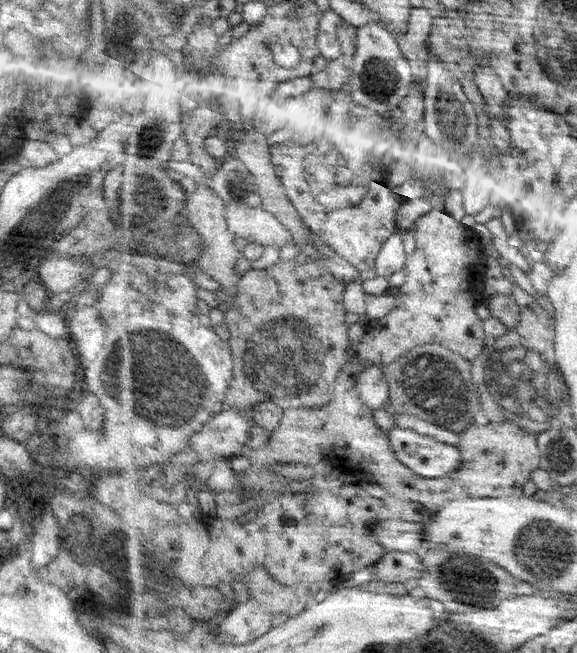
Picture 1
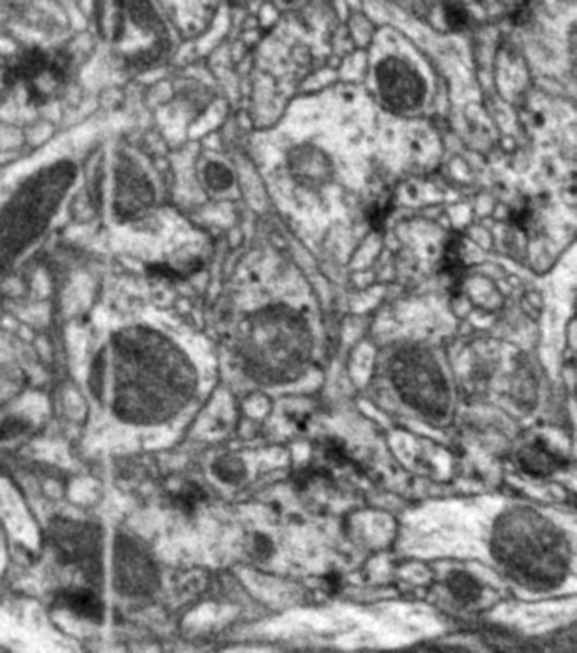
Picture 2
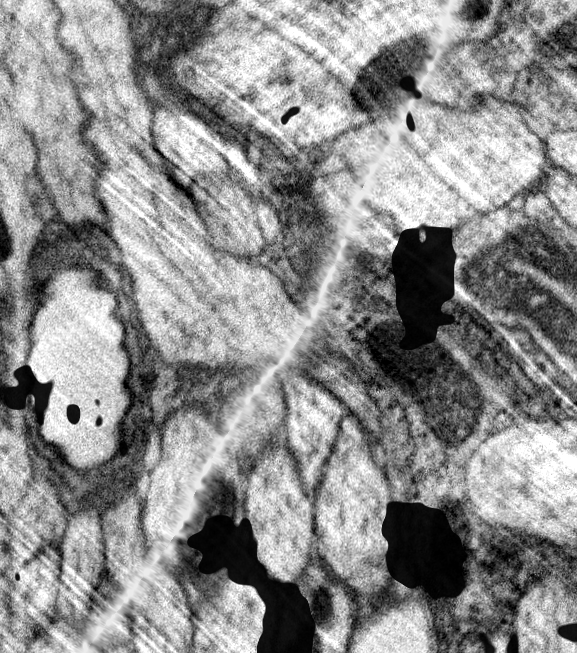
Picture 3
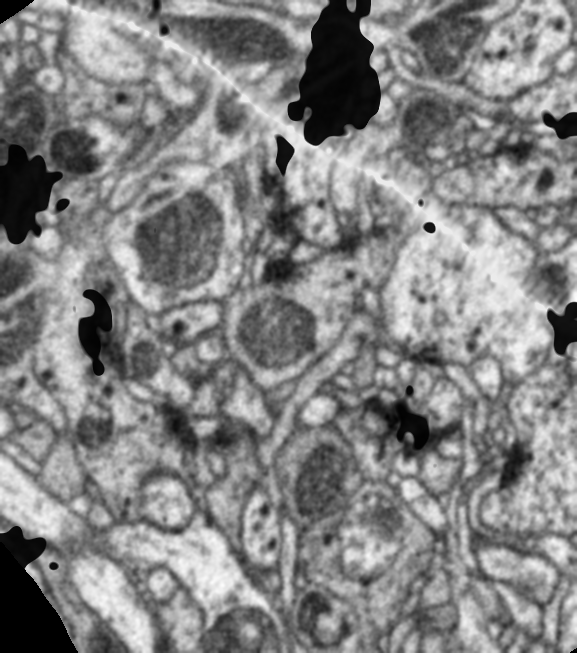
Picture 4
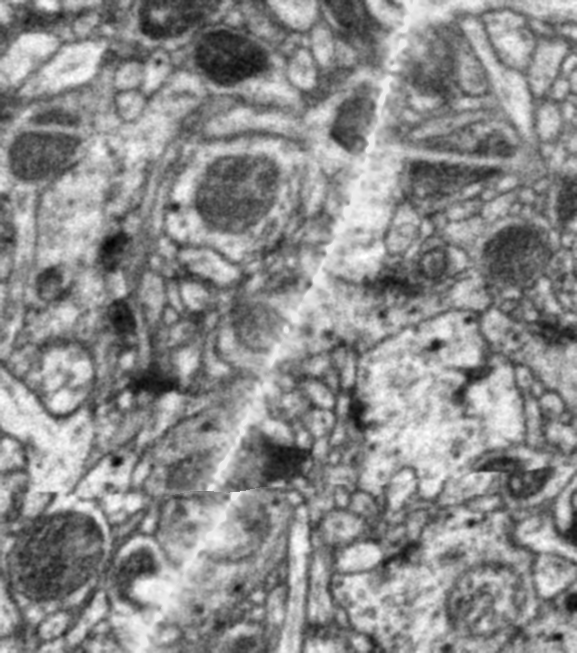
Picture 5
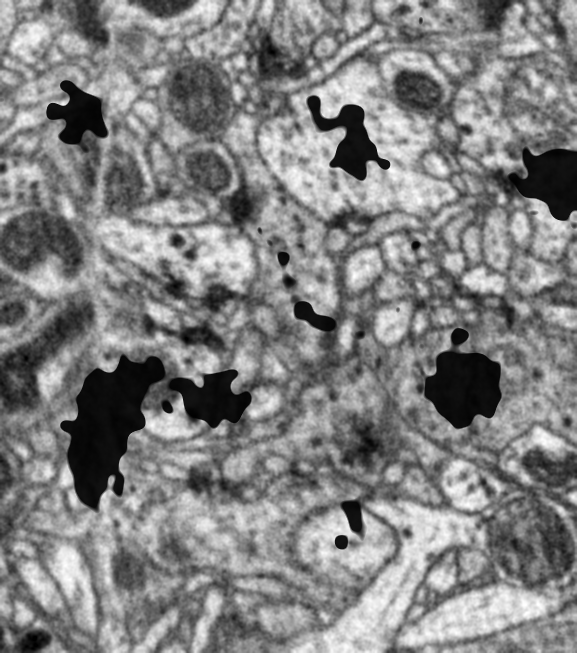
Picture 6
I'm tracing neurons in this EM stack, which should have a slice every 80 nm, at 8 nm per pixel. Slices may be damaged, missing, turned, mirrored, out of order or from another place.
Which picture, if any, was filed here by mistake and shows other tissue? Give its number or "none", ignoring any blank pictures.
3

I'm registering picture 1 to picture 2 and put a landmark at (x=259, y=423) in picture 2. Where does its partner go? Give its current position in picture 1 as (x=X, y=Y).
(x=273, y=435)

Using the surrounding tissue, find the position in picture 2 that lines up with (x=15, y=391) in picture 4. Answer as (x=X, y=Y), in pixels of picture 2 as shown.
(x=188, y=596)

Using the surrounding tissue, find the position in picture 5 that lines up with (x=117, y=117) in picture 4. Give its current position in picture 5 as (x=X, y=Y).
(x=263, y=54)

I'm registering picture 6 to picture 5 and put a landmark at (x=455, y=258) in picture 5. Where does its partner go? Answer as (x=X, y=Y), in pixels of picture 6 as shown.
(x=208, y=156)

